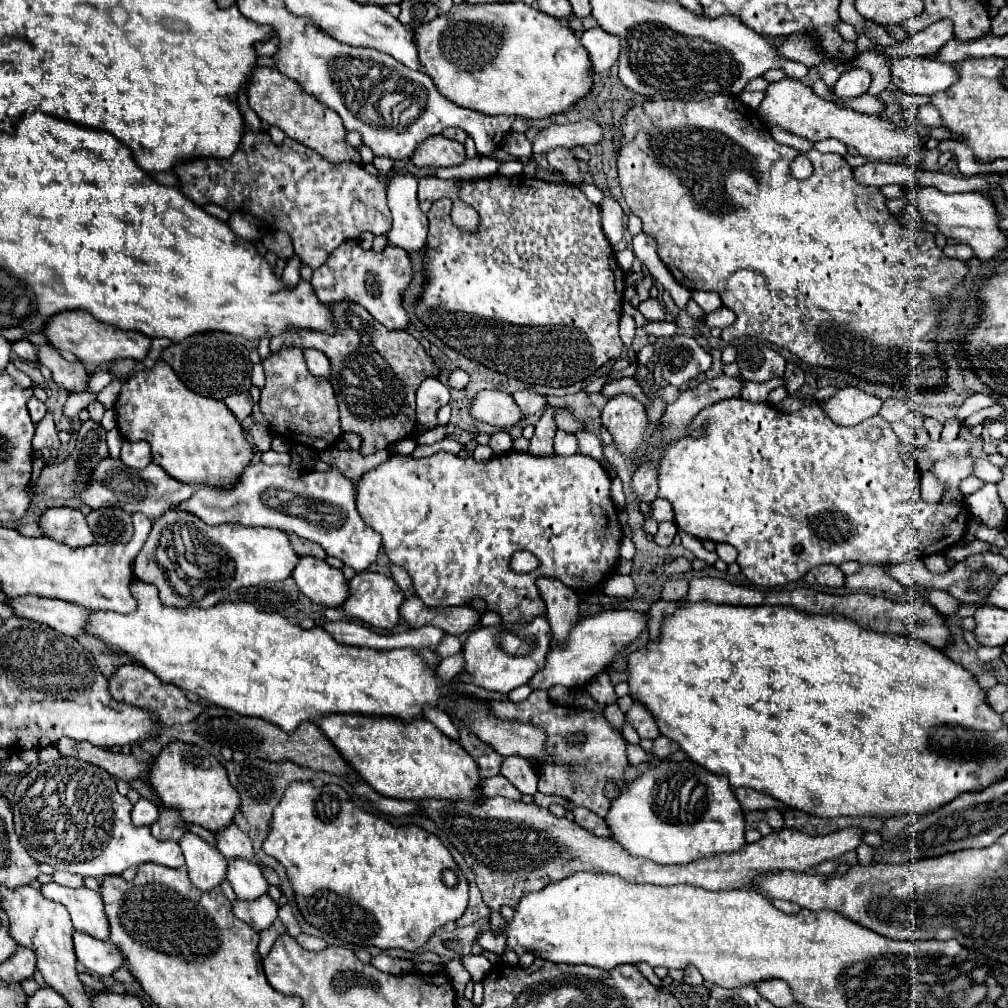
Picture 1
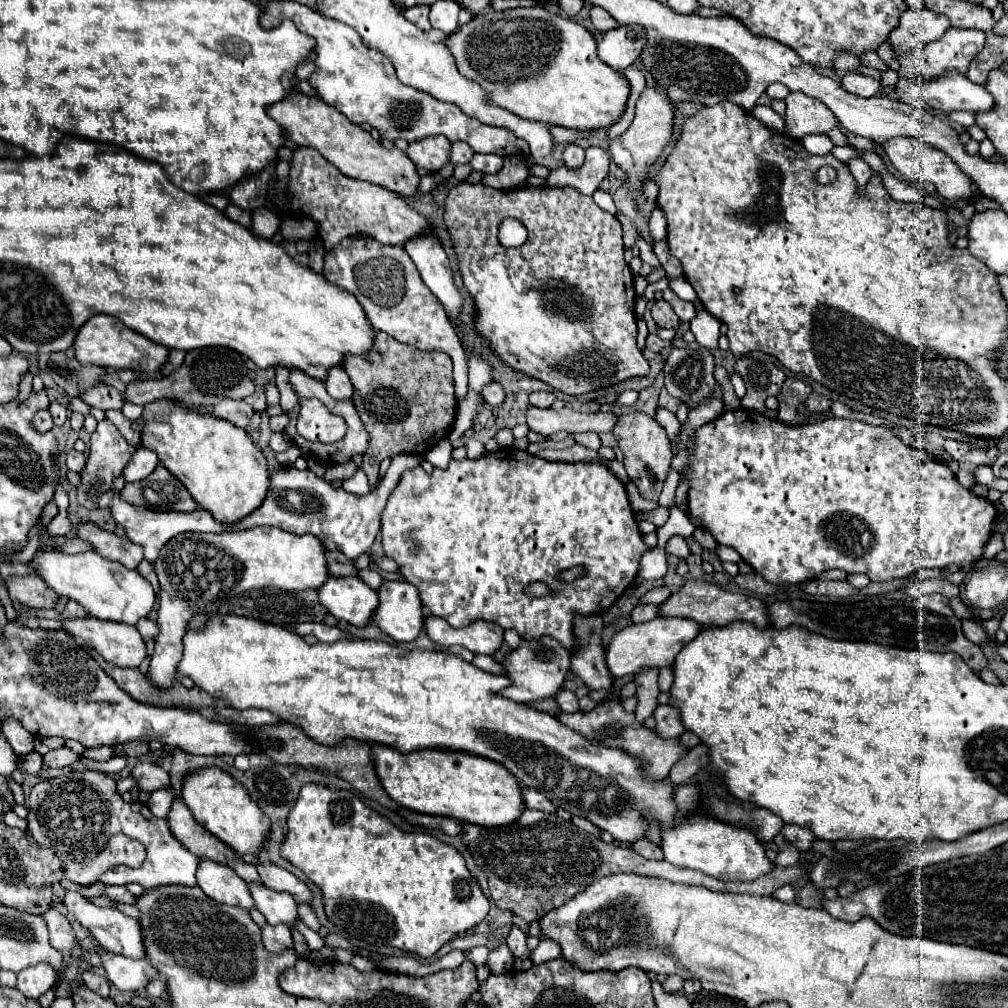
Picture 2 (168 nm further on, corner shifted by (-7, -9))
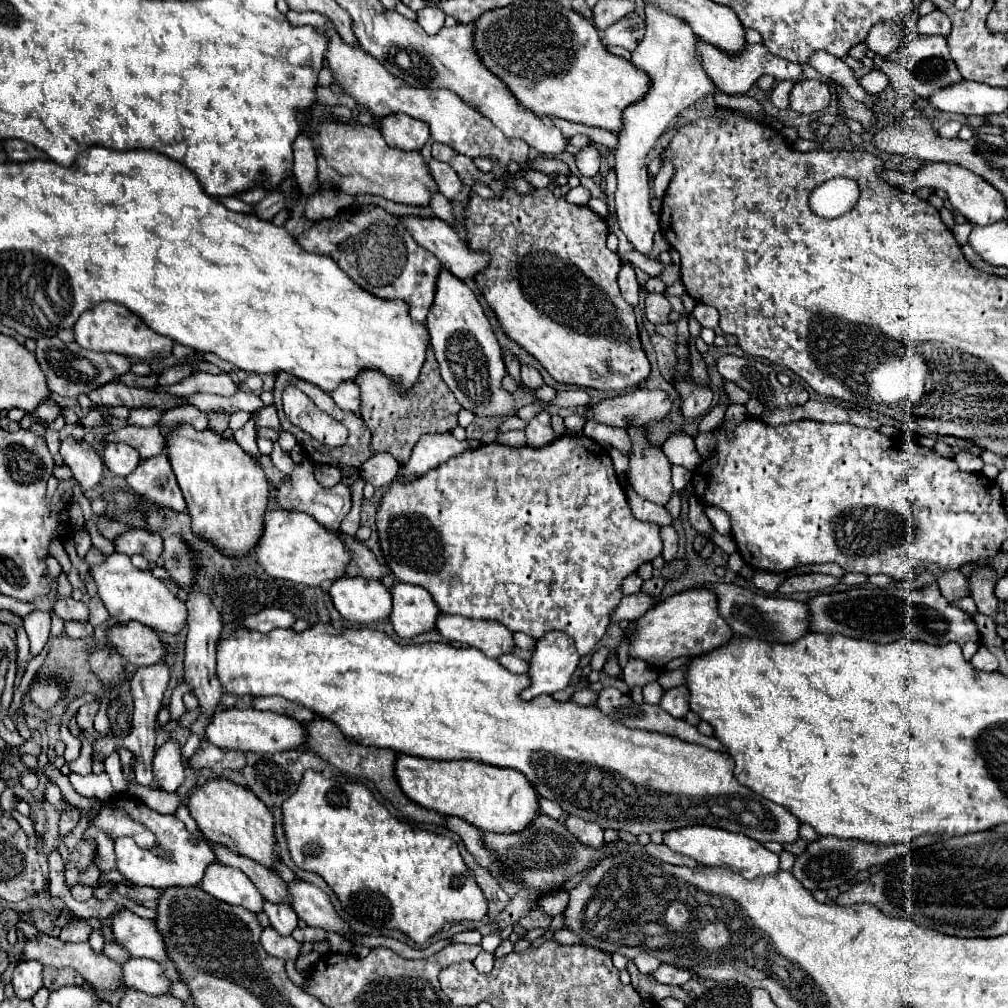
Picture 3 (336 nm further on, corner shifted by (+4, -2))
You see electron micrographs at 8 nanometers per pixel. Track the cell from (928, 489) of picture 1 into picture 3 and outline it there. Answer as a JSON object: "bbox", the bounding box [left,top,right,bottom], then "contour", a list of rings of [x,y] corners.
{"bbox":[952,451,984,473],"contour":[[[968,451],[956,453],[952,459],[954,459],[954,463],[956,463],[962,471],[968,471],[968,473],[980,473],[982,467],[984,467],[982,459],[980,459],[978,455],[974,455],[974,453],[968,453]]]}

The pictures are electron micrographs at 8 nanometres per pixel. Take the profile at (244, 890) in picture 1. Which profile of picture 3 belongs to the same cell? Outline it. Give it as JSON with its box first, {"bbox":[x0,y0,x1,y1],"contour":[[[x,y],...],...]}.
{"bbox":[264,901,298,935],"contour":[[[264,901],[264,913],[270,919],[270,925],[280,933],[280,935],[290,935],[294,931],[294,927],[298,925],[298,917],[292,911],[292,907],[288,907],[288,903],[270,903]]]}

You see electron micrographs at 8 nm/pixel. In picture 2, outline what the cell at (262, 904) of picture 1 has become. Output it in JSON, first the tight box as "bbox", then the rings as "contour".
{"bbox":[263,924,293,954],"contour":[[[265,924],[263,926],[263,944],[273,954],[281,954],[283,950],[293,948],[293,938],[291,938],[289,926],[285,926],[285,924],[279,924],[279,926]]]}

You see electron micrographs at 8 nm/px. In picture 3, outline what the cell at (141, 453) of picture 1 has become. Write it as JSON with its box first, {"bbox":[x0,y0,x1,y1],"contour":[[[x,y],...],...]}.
{"bbox":[104,443,140,477],"contour":[[[110,443],[104,449],[104,463],[114,475],[126,477],[138,467],[140,455],[134,447],[130,447],[126,443]]]}

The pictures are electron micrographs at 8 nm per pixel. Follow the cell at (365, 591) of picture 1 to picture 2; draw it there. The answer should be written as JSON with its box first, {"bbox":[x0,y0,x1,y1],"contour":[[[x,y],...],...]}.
{"bbox":[373,580,425,642],"contour":[[[387,580],[379,588],[379,598],[381,598],[381,602],[373,616],[373,622],[397,642],[415,640],[425,626],[425,612],[423,612],[423,604],[419,598],[419,590],[405,580]]]}

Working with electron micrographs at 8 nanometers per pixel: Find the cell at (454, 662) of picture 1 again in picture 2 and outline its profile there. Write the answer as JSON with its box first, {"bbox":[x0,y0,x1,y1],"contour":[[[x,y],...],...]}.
{"bbox":[473,656,503,674],"contour":[[[475,656],[473,664],[485,672],[493,672],[493,674],[503,674],[503,666],[493,658],[493,656]]]}

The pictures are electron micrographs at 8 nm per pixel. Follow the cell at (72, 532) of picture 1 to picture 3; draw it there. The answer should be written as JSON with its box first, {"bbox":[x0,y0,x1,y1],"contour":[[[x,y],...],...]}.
{"bbox":[114,529,162,563],"contour":[[[130,529],[114,539],[114,547],[118,553],[124,553],[124,555],[148,553],[150,555],[148,559],[152,559],[152,563],[156,563],[160,557],[162,537],[156,535],[156,539],[152,539],[152,535],[148,535],[148,531],[144,531],[144,529]]]}

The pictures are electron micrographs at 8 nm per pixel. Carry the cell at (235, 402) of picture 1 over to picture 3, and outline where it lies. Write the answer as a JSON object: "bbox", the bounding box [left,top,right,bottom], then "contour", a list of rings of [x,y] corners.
{"bbox":[160,405,226,429],"contour":[[[180,405],[180,407],[174,407],[170,411],[166,411],[166,415],[162,417],[160,421],[160,427],[168,429],[168,427],[176,427],[176,425],[182,425],[182,423],[190,423],[194,425],[196,429],[208,429],[208,417],[210,413],[226,413],[224,409],[210,409],[210,411],[200,411],[198,407],[194,405]]]}

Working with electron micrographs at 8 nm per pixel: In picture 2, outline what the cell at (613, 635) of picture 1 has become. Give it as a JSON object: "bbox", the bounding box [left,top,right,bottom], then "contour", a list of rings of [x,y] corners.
{"bbox":[607,618,703,676],"contour":[[[653,618],[651,622],[643,624],[631,624],[617,632],[607,648],[607,668],[613,676],[625,676],[625,674],[635,674],[643,668],[663,668],[663,666],[673,666],[675,656],[679,650],[691,642],[703,626],[695,620],[689,618]]]}

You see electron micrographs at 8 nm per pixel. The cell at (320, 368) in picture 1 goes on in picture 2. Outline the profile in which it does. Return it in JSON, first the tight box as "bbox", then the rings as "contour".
{"bbox":[325,368,353,400],"contour":[[[331,368],[329,376],[325,380],[325,388],[335,400],[351,400],[351,396],[353,396],[351,380],[349,380],[347,372],[341,368]]]}

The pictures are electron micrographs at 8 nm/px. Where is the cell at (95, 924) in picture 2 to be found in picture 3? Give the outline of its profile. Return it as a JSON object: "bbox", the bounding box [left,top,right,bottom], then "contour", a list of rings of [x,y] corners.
{"bbox":[110,909,166,961],"contour":[[[128,909],[112,913],[110,931],[114,941],[122,945],[134,957],[148,957],[154,961],[166,961],[164,941],[156,933],[156,925],[150,919],[142,919]]]}

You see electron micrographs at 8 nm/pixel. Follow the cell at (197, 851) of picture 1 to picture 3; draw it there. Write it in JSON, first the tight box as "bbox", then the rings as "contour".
{"bbox":[200,863,264,913],"contour":[[[210,863],[200,887],[230,905],[240,905],[246,907],[252,913],[262,911],[262,901],[264,897],[258,893],[258,889],[252,885],[252,881],[238,869],[224,867],[220,863]]]}

